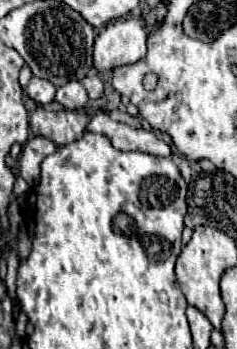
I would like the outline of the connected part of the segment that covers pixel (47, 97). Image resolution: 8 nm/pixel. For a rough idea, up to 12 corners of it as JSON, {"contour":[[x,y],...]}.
{"contour":[[36,78],[28,82],[26,94],[46,106],[54,100],[56,86]]}

